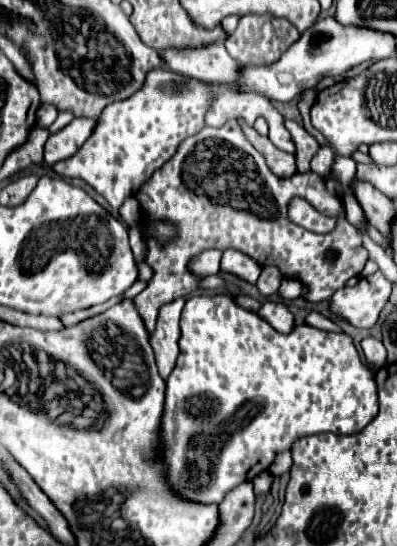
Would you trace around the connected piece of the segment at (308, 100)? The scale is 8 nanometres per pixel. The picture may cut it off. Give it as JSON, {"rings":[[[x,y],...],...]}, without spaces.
{"rings":[[[313,89],[310,90],[305,90],[302,93],[301,100],[298,104],[298,108],[300,110],[300,113],[302,114],[302,119],[303,119],[303,126],[312,134],[316,140],[318,140],[318,143],[321,146],[326,146],[328,145],[327,140],[318,132],[311,124],[310,120],[310,109],[312,105],[314,104],[316,99],[316,94]]]}

